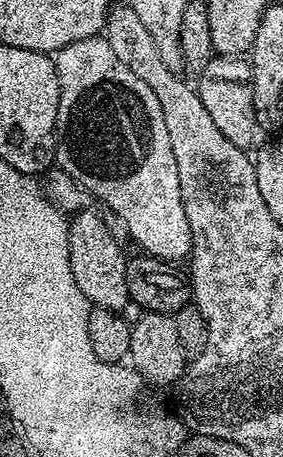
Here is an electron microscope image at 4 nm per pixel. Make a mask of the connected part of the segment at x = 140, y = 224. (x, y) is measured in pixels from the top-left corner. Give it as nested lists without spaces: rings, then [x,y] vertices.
[[[101,35],[89,36],[64,46],[53,57],[60,82],[60,106],[56,114],[54,154],[61,171],[77,182],[91,197],[107,204],[118,215],[126,232],[147,256],[158,260],[185,261],[190,254],[192,234],[180,198],[180,174],[176,174],[176,154],[172,154],[172,138],[164,126],[164,110],[156,102],[156,94],[140,82]]]

